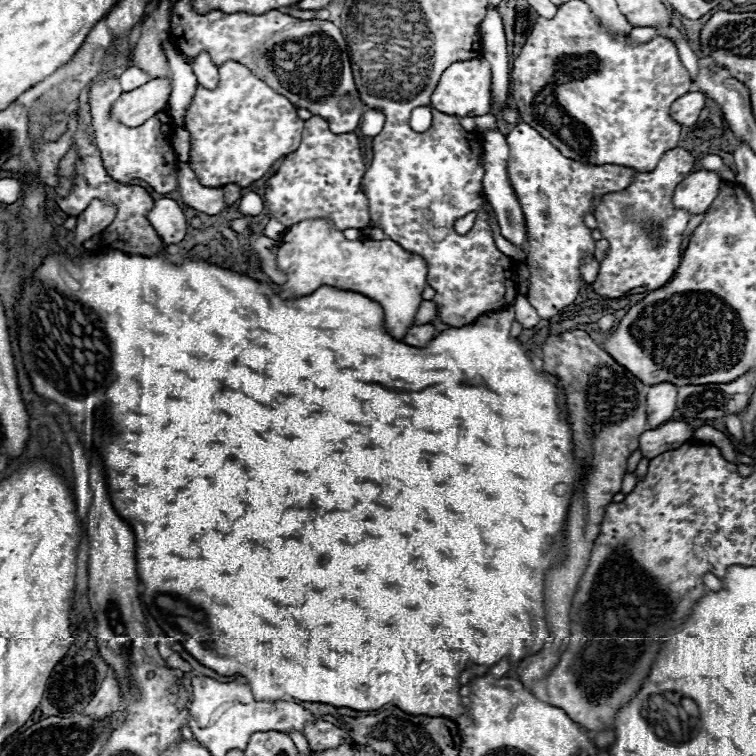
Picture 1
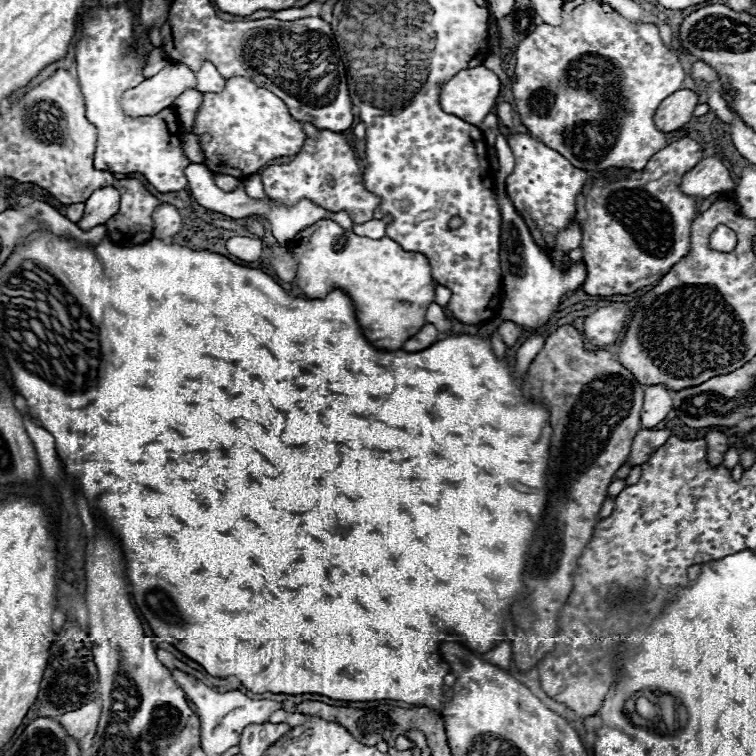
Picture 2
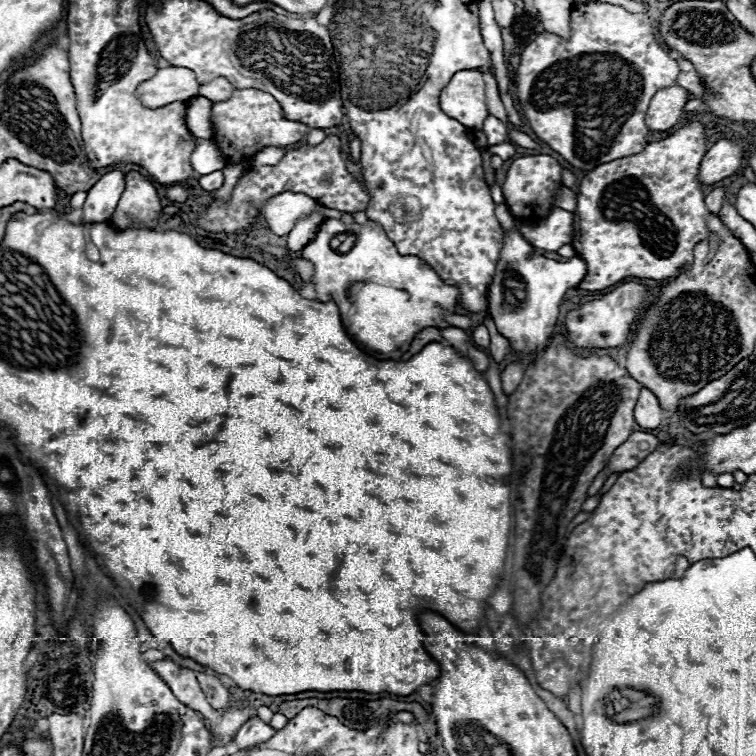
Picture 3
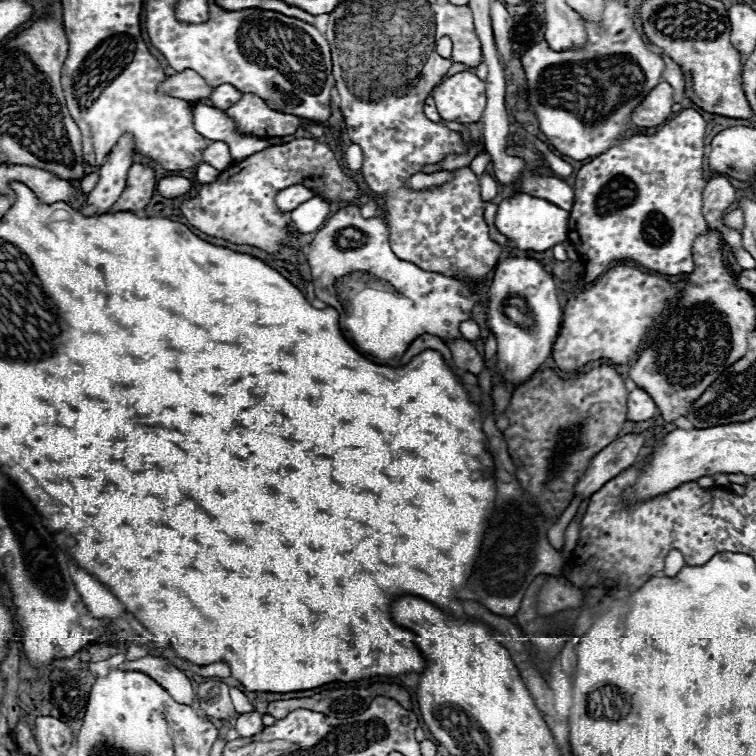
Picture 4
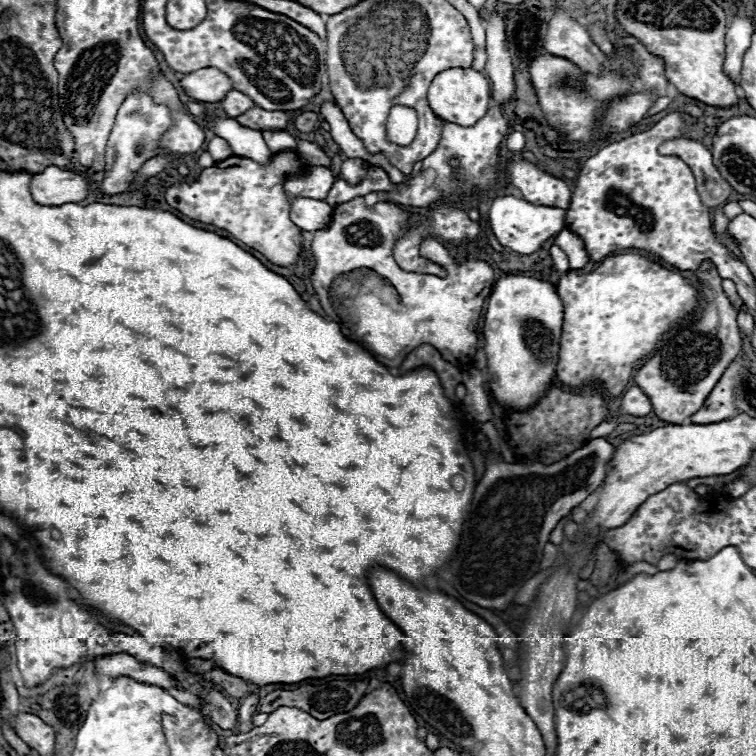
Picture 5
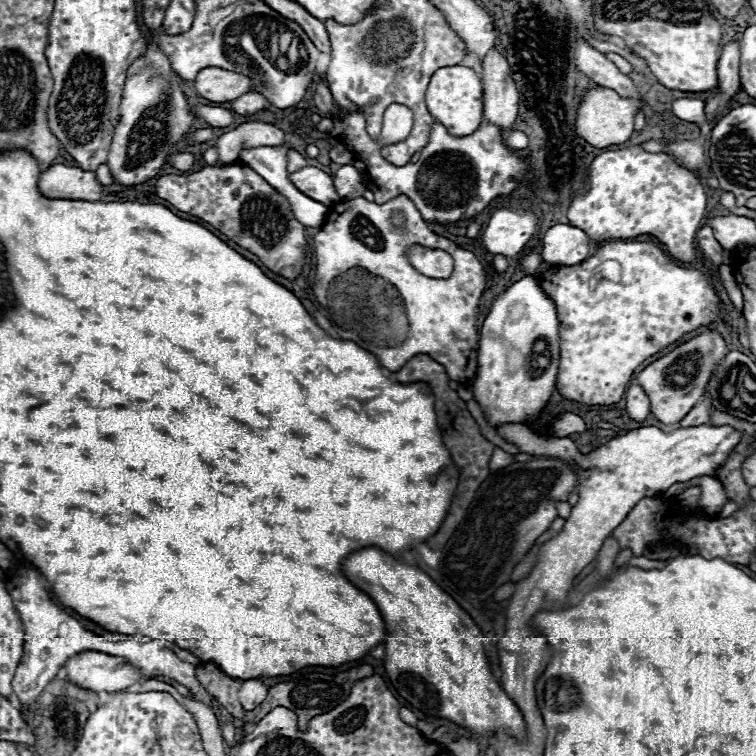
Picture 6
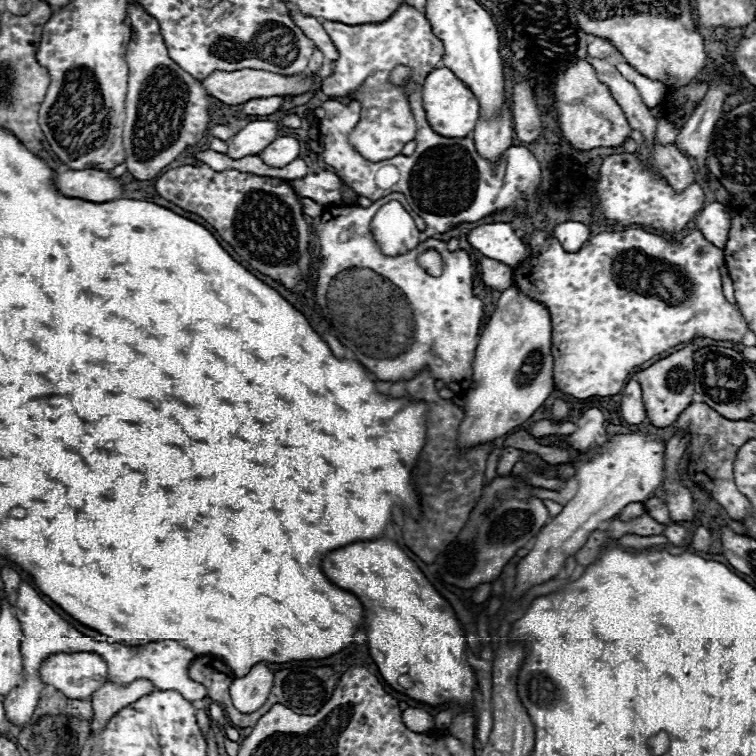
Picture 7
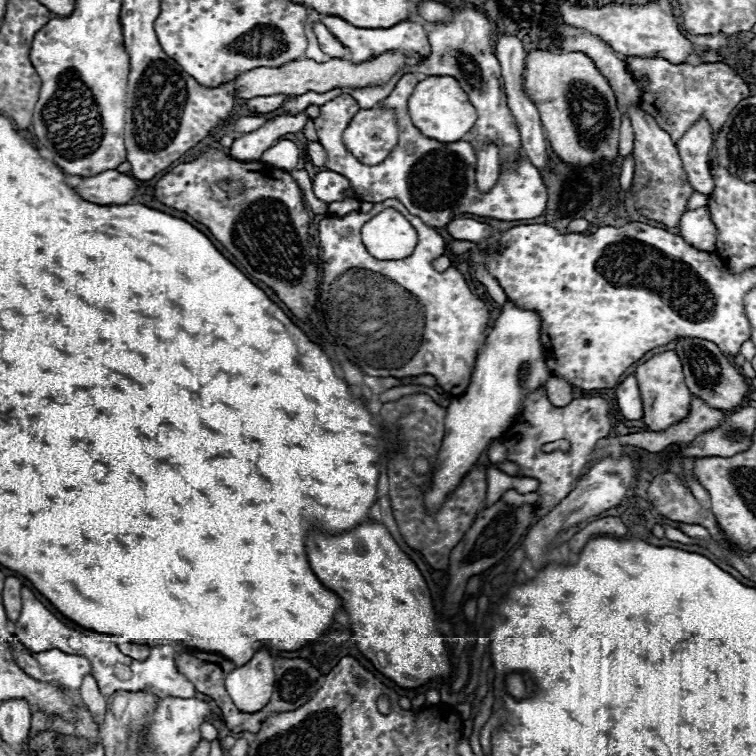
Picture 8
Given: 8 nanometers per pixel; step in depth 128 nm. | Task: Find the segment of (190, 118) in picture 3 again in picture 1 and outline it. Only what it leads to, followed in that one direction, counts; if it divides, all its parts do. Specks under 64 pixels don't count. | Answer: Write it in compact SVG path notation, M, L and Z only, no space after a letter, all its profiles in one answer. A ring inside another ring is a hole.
M166 40L162 46L164 46L164 54L168 58L168 68L172 74L172 94L170 94L170 102L168 102L168 114L172 116L176 126L184 128L184 116L186 116L188 104L192 102L192 96L198 88L198 82L190 68L188 58L182 56L170 40Z

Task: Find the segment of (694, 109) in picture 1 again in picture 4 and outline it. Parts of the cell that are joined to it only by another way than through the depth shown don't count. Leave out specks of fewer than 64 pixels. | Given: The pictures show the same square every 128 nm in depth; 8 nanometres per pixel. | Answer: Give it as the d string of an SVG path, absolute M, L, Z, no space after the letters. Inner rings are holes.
M668 82L656 84L652 92L632 112L632 122L638 126L660 126L672 116L672 88Z

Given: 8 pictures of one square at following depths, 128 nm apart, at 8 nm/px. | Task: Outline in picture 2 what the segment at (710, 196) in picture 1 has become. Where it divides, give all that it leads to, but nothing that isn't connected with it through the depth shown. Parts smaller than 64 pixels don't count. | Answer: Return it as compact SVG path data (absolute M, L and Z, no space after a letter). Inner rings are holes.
M716 156L704 158L696 164L682 180L682 192L704 200L712 194L720 194L724 190L732 190L734 184L724 184L724 162Z

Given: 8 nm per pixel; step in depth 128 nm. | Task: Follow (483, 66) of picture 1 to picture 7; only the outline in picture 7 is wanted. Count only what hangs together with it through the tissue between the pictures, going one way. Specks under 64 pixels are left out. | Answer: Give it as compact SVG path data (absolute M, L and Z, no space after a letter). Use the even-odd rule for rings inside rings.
M436 68L428 74L426 82L422 84L422 104L426 112L426 120L430 128L446 138L464 138L468 136L478 118L480 118L480 106L478 100L472 96L472 92L458 80L448 68Z

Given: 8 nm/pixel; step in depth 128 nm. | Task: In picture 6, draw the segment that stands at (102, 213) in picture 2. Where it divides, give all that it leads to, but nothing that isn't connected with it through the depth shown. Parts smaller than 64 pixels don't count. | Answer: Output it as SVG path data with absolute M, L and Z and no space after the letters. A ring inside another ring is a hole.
M154 44L146 46L146 54L132 62L120 104L120 120L114 130L114 140L108 154L108 166L118 184L142 184L158 174L172 148L184 140L196 116L190 112L184 96L182 78L170 68L170 60Z

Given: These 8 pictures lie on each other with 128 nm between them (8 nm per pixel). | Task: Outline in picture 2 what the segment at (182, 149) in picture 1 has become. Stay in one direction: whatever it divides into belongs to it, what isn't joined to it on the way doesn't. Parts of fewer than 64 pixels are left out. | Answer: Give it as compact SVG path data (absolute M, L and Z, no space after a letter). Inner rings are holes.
M184 134L184 150L186 150L186 156L192 162L206 164L206 158L204 158L204 152L200 148L200 142L198 142L198 136L196 134Z

